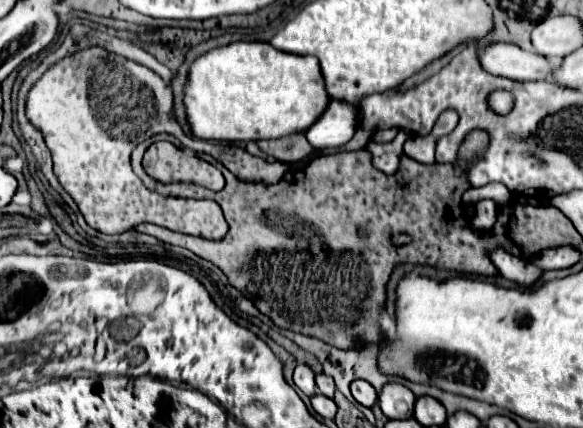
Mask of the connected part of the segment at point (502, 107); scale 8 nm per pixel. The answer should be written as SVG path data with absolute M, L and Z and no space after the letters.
M496 89L488 97L488 105L490 105L490 109L494 109L494 113L510 113L510 109L514 109L514 97L512 97L512 93Z

